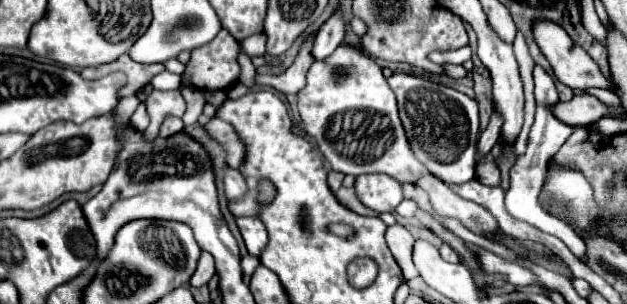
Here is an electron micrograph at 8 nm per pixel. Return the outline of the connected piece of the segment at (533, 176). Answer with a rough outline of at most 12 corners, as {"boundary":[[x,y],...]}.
{"boundary":[[534,66],[536,120],[510,168],[506,210],[558,236],[584,262],[586,244],[540,208],[548,160],[572,126],[550,112],[552,76]]}

